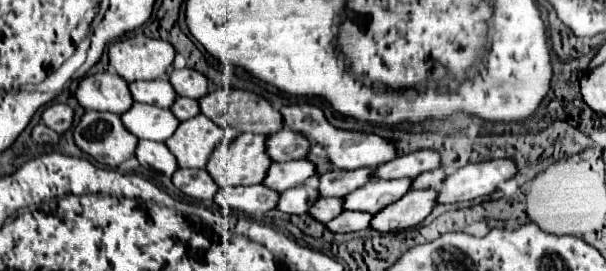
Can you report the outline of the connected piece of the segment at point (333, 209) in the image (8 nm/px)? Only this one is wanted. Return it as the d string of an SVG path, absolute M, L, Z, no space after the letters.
M318 198L310 208L308 208L308 216L312 216L314 220L326 224L328 220L332 220L334 216L338 216L342 212L342 200L334 200L334 198Z

